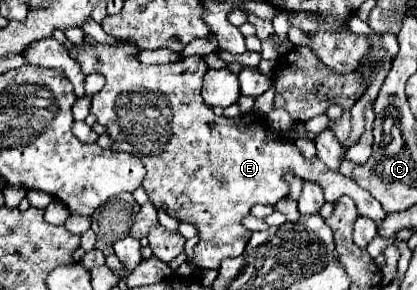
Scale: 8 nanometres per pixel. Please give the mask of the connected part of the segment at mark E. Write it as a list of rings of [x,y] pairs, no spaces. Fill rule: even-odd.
[[[118,41],[118,45],[102,45],[102,43],[82,43],[70,49],[70,55],[82,67],[82,73],[102,73],[106,77],[104,89],[92,97],[92,113],[98,117],[108,129],[108,135],[114,139],[114,151],[126,151],[138,159],[142,159],[146,177],[142,187],[146,189],[150,201],[156,207],[166,209],[174,219],[194,223],[200,231],[200,243],[194,251],[194,263],[200,269],[218,269],[222,259],[238,257],[244,253],[244,247],[250,239],[250,231],[242,225],[242,219],[250,213],[252,205],[275,205],[278,199],[286,197],[288,185],[282,175],[286,169],[292,169],[296,177],[306,181],[316,181],[324,189],[324,199],[334,203],[338,197],[348,195],[354,199],[358,213],[368,215],[370,219],[382,223],[386,213],[380,203],[372,199],[356,181],[330,171],[318,157],[306,161],[294,143],[288,143],[284,135],[278,135],[270,129],[268,121],[256,117],[254,113],[240,115],[236,119],[228,119],[224,115],[214,115],[210,107],[206,107],[200,89],[202,75],[208,71],[208,65],[200,55],[186,57],[174,65],[144,65],[138,61],[138,45],[134,41]]]

